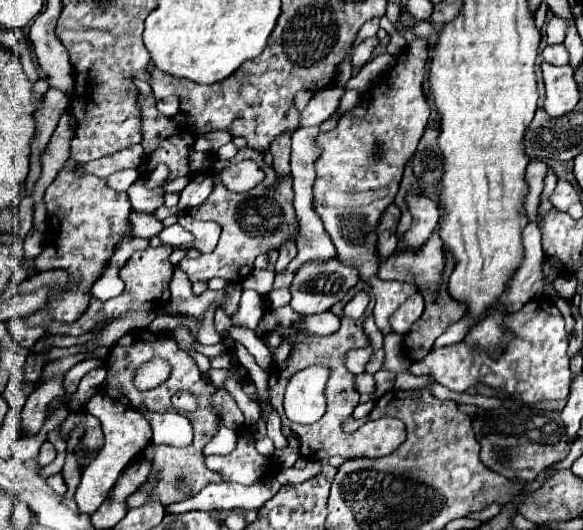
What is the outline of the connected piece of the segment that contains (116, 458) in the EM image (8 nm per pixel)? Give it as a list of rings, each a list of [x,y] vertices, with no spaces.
[[[98,392],[89,399],[87,412],[101,420],[105,446],[97,452],[95,460],[83,470],[83,478],[75,492],[75,500],[77,500],[77,506],[81,512],[93,514],[101,506],[101,502],[107,498],[107,494],[111,492],[111,488],[113,488],[115,480],[119,478],[119,474],[123,472],[123,468],[151,442],[153,434],[151,434],[151,424],[145,418],[145,414],[123,406],[120,401],[109,398],[104,392]]]

